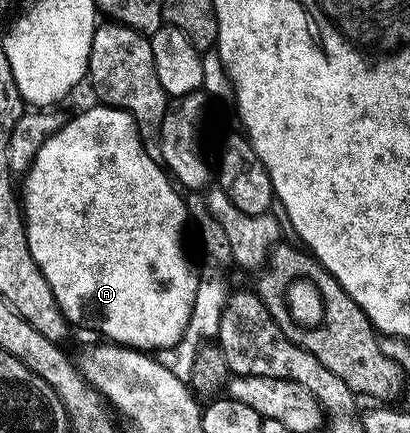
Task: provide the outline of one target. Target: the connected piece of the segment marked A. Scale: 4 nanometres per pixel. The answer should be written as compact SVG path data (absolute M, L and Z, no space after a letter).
M94 106L88 111L81 112L80 115L72 114L62 129L48 135L32 167L25 174L21 210L25 216L29 253L33 253L33 261L37 261L41 273L45 273L45 281L49 281L49 289L53 289L53 297L57 297L57 305L63 311L68 324L75 326L76 323L77 326L88 327L91 331L100 331L104 340L116 345L157 353L164 347L174 346L183 337L197 295L200 276L191 268L191 263L187 260L187 251L183 248L183 226L185 229L189 223L187 204L180 188L173 182L172 176L145 153L138 125L133 116L121 108Z

